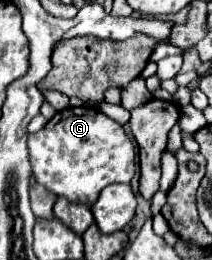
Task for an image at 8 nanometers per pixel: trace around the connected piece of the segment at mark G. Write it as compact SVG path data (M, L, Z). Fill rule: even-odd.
M81 106L81 108L65 108L61 112L57 112L43 130L29 134L27 138L27 148L29 148L29 162L33 168L33 176L35 180L45 186L47 190L51 190L57 196L67 198L69 202L75 204L87 204L93 206L97 202L99 192L115 182L121 184L129 184L133 174L135 174L135 148L129 140L129 136L125 134L123 126L117 124L113 118L105 116L101 110L89 108L89 106Z

